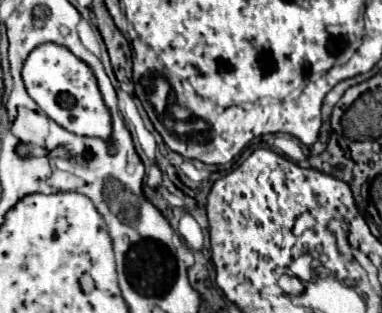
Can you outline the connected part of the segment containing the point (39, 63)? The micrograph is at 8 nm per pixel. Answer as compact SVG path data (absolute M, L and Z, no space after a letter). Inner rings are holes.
M42 43L40 47L36 47L24 63L22 81L26 85L28 95L58 125L76 135L92 135L108 139L112 125L108 109L104 107L102 95L98 91L96 77L92 75L92 69L80 59L76 59L66 47L56 47L54 43ZM64 99L72 99L72 103L64 103ZM62 105L72 105L72 107L62 107Z

